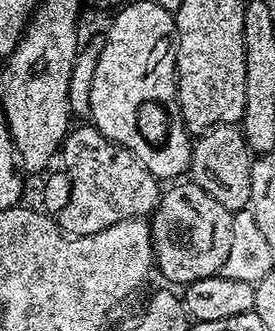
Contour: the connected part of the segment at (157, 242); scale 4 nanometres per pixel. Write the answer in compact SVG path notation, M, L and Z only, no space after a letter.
M185 181L160 196L150 218L151 241L157 271L173 283L188 285L197 279L216 276L228 258L233 241L234 214L207 195L195 182Z

